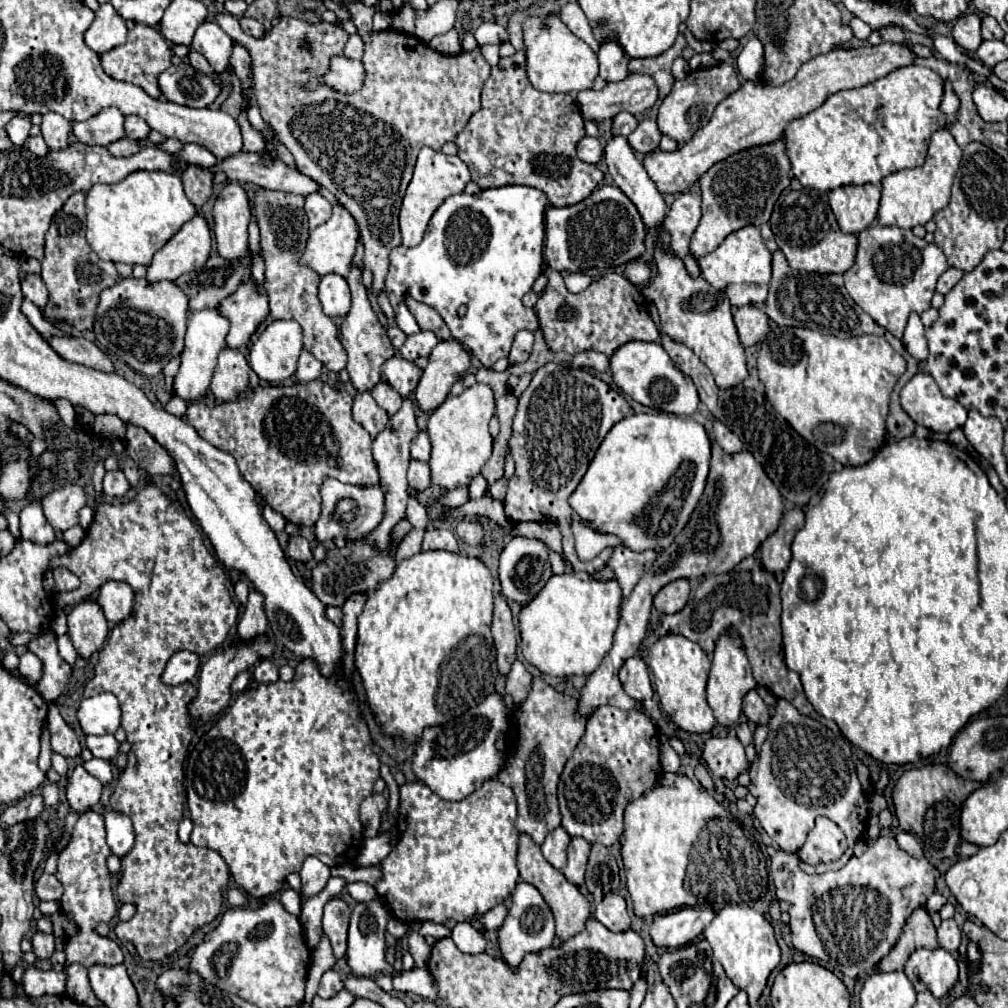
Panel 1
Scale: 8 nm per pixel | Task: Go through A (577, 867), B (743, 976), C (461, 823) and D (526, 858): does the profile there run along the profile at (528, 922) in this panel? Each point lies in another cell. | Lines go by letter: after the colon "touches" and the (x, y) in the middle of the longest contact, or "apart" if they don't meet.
A: apart
B: apart
C: touches (514, 888)
D: touches (545, 902)

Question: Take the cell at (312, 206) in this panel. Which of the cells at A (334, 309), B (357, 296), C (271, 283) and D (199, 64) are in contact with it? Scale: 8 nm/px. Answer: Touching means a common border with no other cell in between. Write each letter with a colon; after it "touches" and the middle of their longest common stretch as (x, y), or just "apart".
A: apart
B: apart
C: touches (305, 214)
D: apart

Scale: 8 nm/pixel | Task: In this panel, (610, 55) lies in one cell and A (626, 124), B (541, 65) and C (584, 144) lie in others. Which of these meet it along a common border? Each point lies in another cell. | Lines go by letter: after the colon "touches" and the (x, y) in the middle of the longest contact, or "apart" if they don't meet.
A: apart
B: touches (598, 64)
C: apart

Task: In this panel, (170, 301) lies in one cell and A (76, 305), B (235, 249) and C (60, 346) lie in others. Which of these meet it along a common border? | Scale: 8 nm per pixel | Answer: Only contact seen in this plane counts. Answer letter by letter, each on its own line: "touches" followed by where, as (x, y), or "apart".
A: touches (98, 303)
B: apart
C: touches (102, 348)

